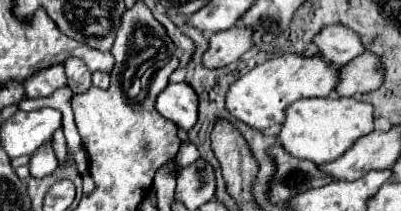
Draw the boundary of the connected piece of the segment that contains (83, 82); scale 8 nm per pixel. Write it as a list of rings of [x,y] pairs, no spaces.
[[[69,57],[63,65],[67,75],[67,85],[71,87],[71,91],[85,93],[91,87],[91,71],[87,69],[87,65],[75,57]]]

